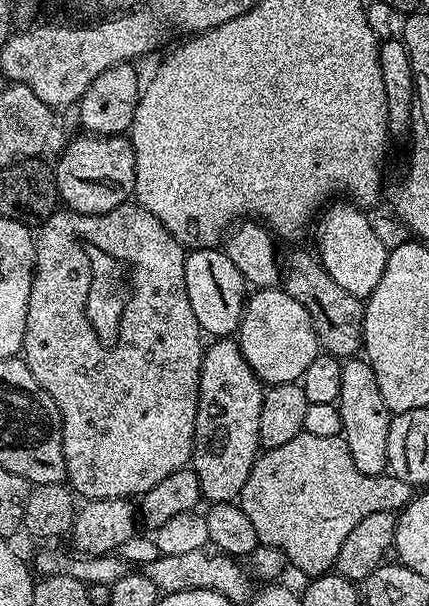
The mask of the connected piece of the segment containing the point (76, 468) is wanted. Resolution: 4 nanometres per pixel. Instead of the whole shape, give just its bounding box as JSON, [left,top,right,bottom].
[21,200,203,500]

